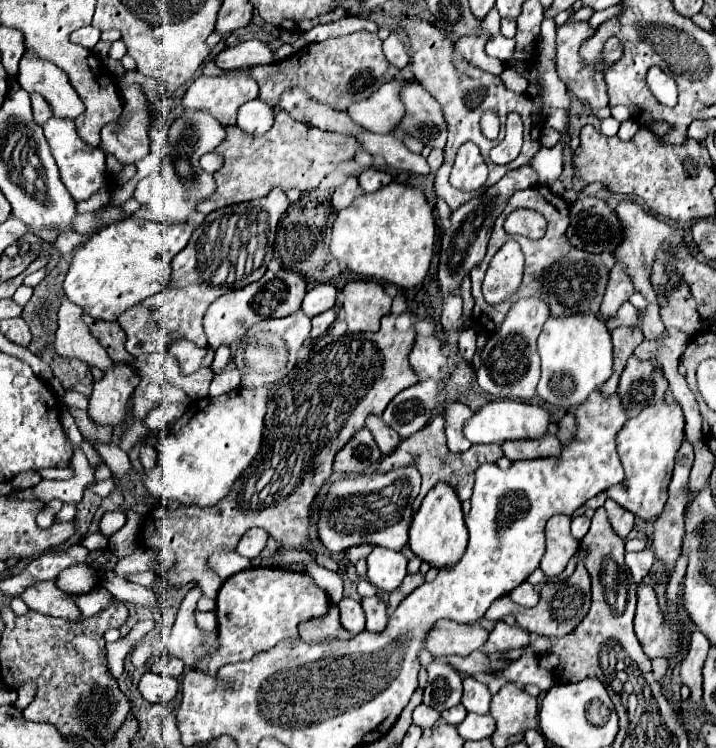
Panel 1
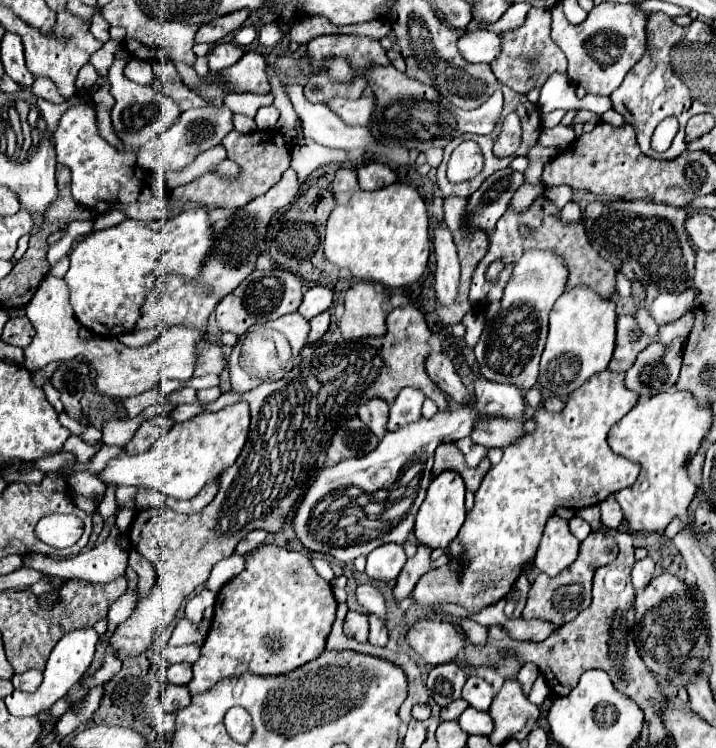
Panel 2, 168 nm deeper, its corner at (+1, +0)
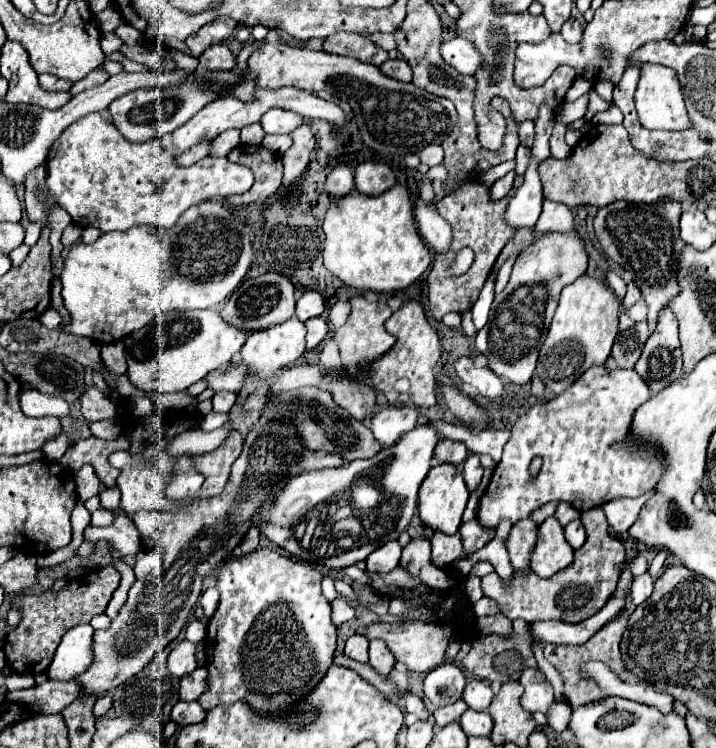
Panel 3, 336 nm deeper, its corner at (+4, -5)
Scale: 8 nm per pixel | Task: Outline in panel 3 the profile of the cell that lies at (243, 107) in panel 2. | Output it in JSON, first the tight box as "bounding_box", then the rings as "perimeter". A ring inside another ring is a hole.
{"bounding_box":[240,123,263,145],"perimeter":[[[253,123],[248,127],[241,130],[240,138],[243,143],[253,143],[253,145],[259,145],[261,139],[263,139],[263,129],[259,123]]]}

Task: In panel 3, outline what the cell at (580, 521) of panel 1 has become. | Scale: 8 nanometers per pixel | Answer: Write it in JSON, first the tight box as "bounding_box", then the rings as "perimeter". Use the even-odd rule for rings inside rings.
{"bounding_box":[565,521,585,549],"perimeter":[[[571,521],[565,527],[565,539],[573,549],[579,549],[585,543],[585,529],[583,529],[581,521]]]}

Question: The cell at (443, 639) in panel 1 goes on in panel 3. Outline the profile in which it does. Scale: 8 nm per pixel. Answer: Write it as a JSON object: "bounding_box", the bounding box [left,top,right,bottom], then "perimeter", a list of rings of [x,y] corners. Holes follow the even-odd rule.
{"bounding_box":[363,623,455,673],"perimeter":[[[373,623],[363,633],[367,639],[383,639],[397,661],[405,663],[411,671],[427,673],[447,659],[447,647],[455,635],[455,627],[449,623]]]}

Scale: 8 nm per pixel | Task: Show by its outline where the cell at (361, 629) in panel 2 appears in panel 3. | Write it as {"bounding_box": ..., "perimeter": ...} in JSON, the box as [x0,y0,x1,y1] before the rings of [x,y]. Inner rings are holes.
{"bounding_box":[345,635,369,661],"perimeter":[[[351,635],[345,643],[345,655],[357,661],[367,661],[367,649],[369,649],[369,641],[363,635]]]}

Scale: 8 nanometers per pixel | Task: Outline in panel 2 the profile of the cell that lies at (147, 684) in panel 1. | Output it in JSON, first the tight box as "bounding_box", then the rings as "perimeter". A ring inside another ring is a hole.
{"bounding_box":[162,684,192,714],"perimeter":[[[166,684],[164,688],[164,696],[162,696],[162,708],[170,714],[176,714],[178,710],[190,706],[192,702],[192,696],[188,692],[186,686],[172,686],[172,684]]]}

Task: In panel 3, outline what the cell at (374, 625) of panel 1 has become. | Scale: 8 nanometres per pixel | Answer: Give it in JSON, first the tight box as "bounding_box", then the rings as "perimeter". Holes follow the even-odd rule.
{"bounding_box":[369,639,395,675],"perimeter":[[[371,639],[369,641],[369,663],[381,673],[381,675],[389,675],[389,671],[395,665],[395,657],[389,651],[389,647],[385,647],[385,643],[381,639]]]}

